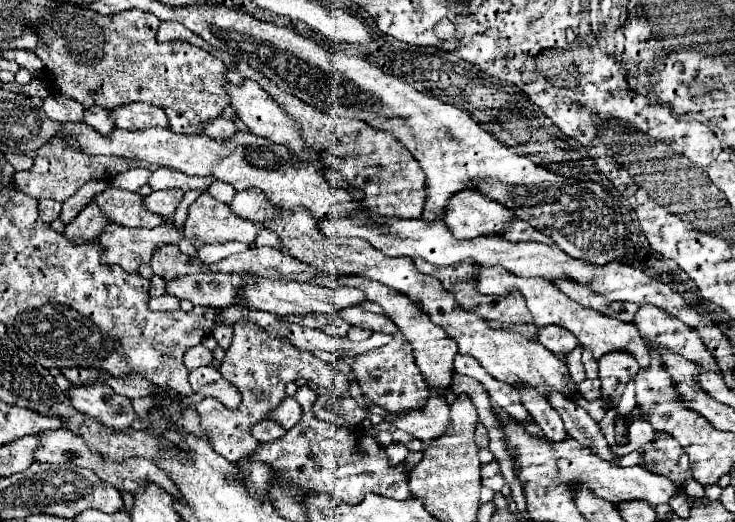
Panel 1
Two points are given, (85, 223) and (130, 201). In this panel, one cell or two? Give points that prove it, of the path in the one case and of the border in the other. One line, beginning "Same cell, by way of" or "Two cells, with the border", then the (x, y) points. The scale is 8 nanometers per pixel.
Two cells, with the border (95, 197), (95, 203), (98, 203), (98, 206), (102, 208), (102, 210), (105, 212), (105, 215), (108, 216), (108, 218), (110, 218), (111, 223)

